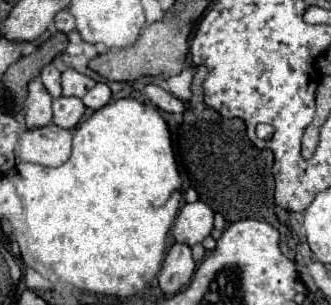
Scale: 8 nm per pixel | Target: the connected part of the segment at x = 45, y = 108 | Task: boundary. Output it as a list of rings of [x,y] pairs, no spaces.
[[[36,78],[28,84],[26,98],[26,126],[40,128],[42,124],[52,122],[52,96],[46,92],[44,84]]]

